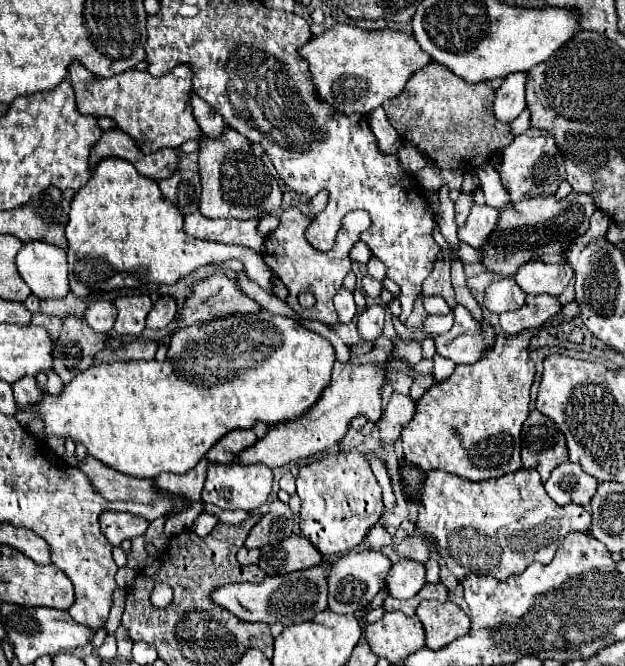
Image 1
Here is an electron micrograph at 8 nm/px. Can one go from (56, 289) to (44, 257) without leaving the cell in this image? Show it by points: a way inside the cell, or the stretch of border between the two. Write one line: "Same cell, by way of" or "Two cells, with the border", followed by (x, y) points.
Same cell, by way of (54, 271)

